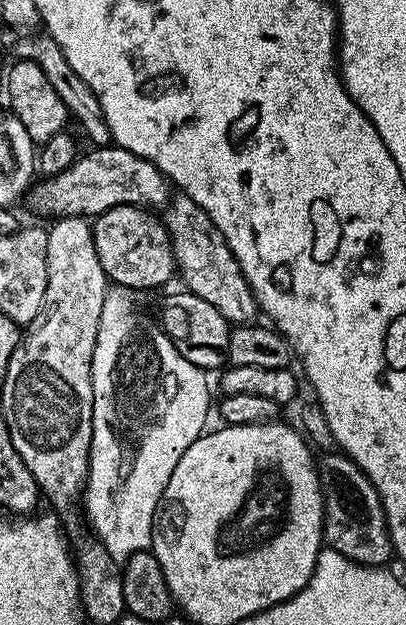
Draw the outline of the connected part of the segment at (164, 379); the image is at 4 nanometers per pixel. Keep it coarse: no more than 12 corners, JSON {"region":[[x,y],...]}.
{"region":[[109,287],[84,512],[118,562],[152,547],[209,373]]}

